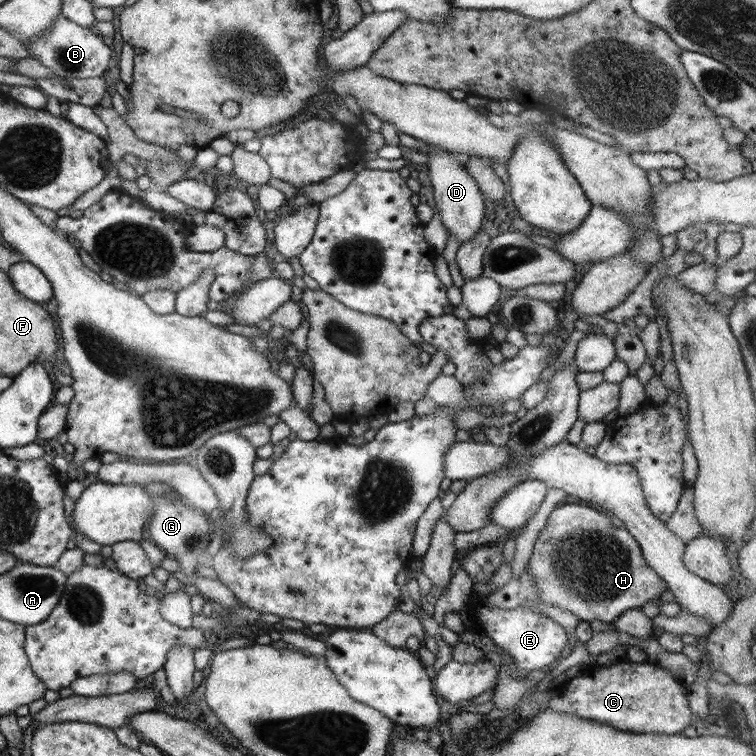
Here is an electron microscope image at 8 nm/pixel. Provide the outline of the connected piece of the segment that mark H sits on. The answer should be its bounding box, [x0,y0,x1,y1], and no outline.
[525,503,667,624]

